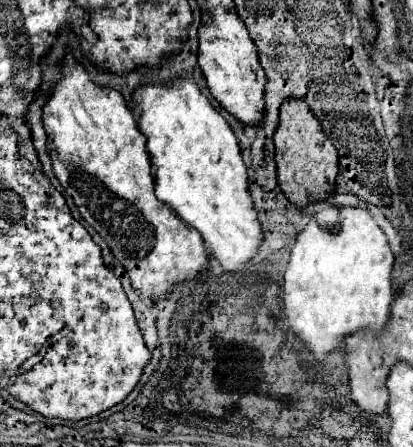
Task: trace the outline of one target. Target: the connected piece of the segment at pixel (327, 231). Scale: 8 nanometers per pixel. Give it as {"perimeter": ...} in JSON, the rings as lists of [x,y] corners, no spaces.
{"perimeter":[[[328,204],[324,210],[312,214],[310,222],[296,236],[282,284],[284,314],[290,328],[296,332],[298,338],[306,342],[306,346],[314,354],[310,356],[310,360],[324,360],[324,356],[330,354],[334,348],[342,348],[342,340],[346,334],[354,334],[362,328],[380,330],[386,324],[390,314],[390,302],[394,298],[390,274],[392,264],[394,254],[390,250],[390,242],[366,208]]]}

